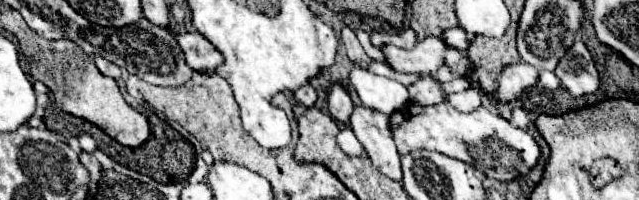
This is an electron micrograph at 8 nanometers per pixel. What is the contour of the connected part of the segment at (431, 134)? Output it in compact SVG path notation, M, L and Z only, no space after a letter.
M448 100L436 106L424 106L424 108L408 102L408 106L404 106L402 110L390 116L390 122L392 122L392 134L396 140L398 152L402 156L408 154L410 150L426 148L426 150L442 152L466 164L470 164L470 158L472 158L472 164L478 170L502 182L512 182L518 176L526 176L540 160L540 146L526 130L512 126L498 112L486 110L484 106L476 108L474 112L462 114L454 110L448 104Z

